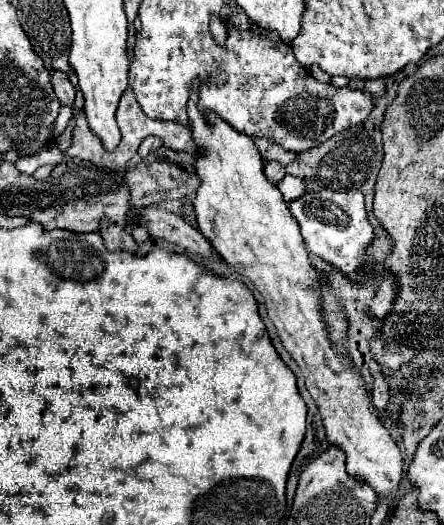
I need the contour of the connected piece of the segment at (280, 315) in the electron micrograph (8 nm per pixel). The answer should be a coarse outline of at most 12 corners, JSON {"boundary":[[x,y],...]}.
{"boundary":[[187,102],[199,230],[261,292],[327,440],[379,498],[403,478],[253,138]]}

